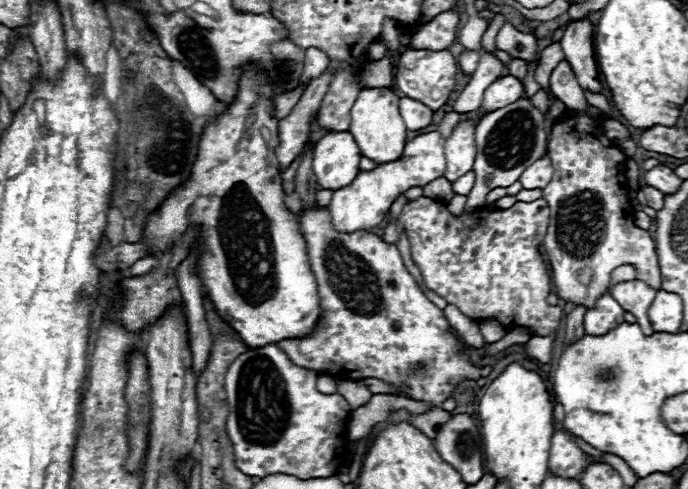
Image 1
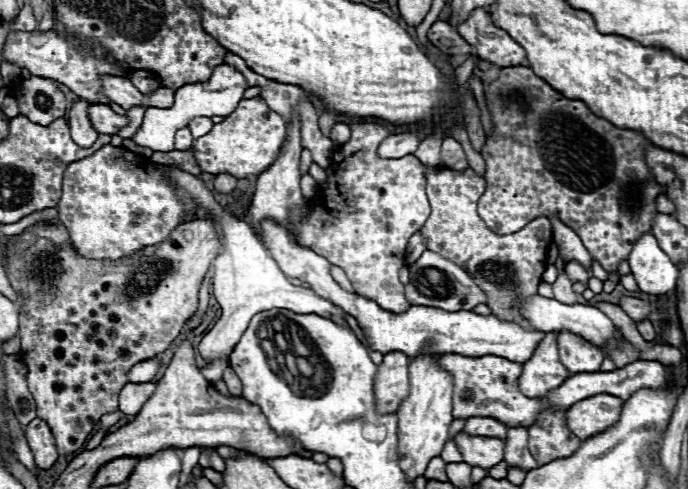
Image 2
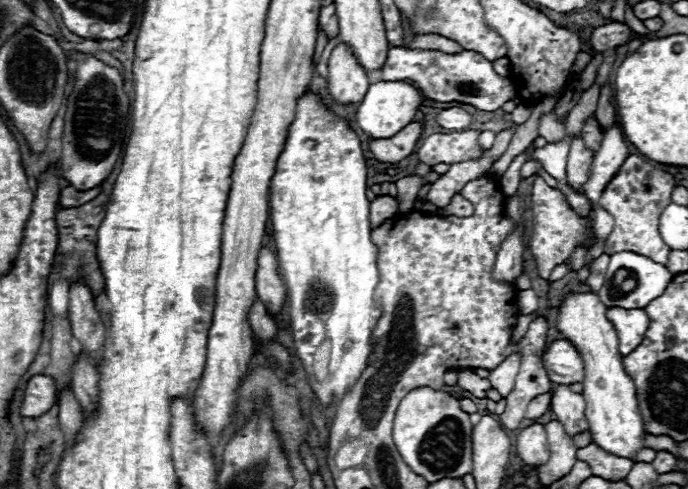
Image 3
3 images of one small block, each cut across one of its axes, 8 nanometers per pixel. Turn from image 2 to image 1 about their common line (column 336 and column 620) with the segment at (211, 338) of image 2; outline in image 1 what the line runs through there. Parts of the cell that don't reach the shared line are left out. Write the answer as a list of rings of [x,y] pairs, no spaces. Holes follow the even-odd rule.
[[[604,294],[598,300],[596,308],[586,312],[586,316],[584,316],[584,332],[586,334],[594,334],[594,336],[606,334],[614,326],[618,326],[618,324],[624,322],[622,316],[624,316],[622,306],[610,294]]]

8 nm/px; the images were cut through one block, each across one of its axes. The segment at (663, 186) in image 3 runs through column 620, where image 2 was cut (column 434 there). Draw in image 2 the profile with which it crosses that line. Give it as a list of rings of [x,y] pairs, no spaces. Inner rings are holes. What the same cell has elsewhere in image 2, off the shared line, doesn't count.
[[[424,166],[424,172],[428,180],[426,192],[432,206],[432,214],[420,230],[426,248],[462,266],[474,278],[474,282],[490,296],[488,306],[498,320],[516,322],[522,328],[532,330],[532,324],[526,322],[518,314],[518,310],[514,310],[514,302],[534,296],[538,292],[542,272],[546,270],[546,250],[552,242],[550,220],[542,216],[514,234],[498,236],[490,228],[486,228],[476,212],[478,198],[482,196],[486,186],[486,180],[482,176],[476,176],[470,168],[460,174],[440,166]]]

